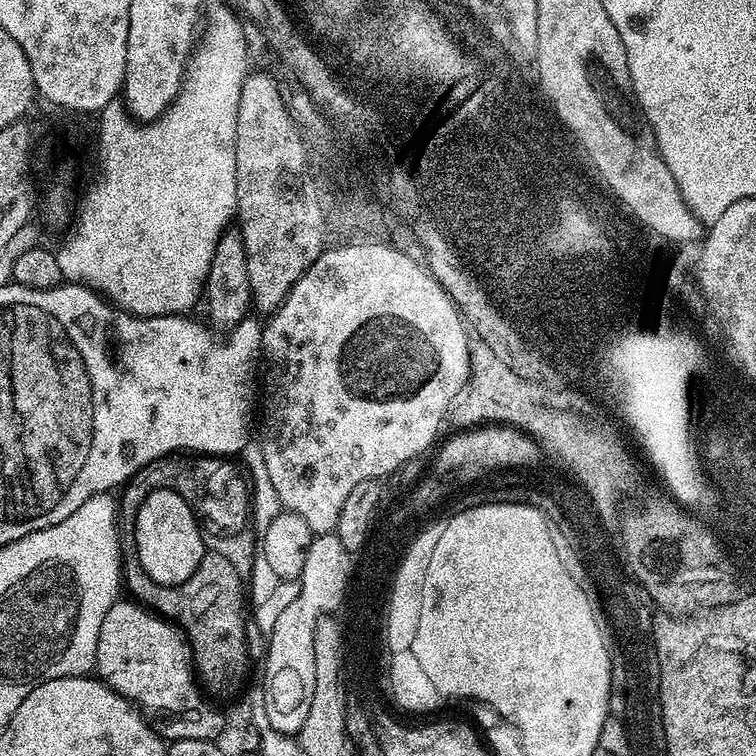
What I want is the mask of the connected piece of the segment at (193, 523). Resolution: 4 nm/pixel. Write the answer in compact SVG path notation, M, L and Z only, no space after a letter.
M165 488L151 492L146 502L142 502L137 514L136 536L142 569L160 584L178 585L186 582L202 562L206 551L205 537L194 509L178 493Z

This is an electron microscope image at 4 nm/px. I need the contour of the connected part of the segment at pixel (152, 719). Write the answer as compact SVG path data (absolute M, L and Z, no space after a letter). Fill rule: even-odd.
M117 599L106 618L102 618L95 675L139 708L149 728L165 741L186 738L215 741L224 728L224 720L218 709L208 705L209 697L194 679L192 649L184 632L155 611L124 599Z

